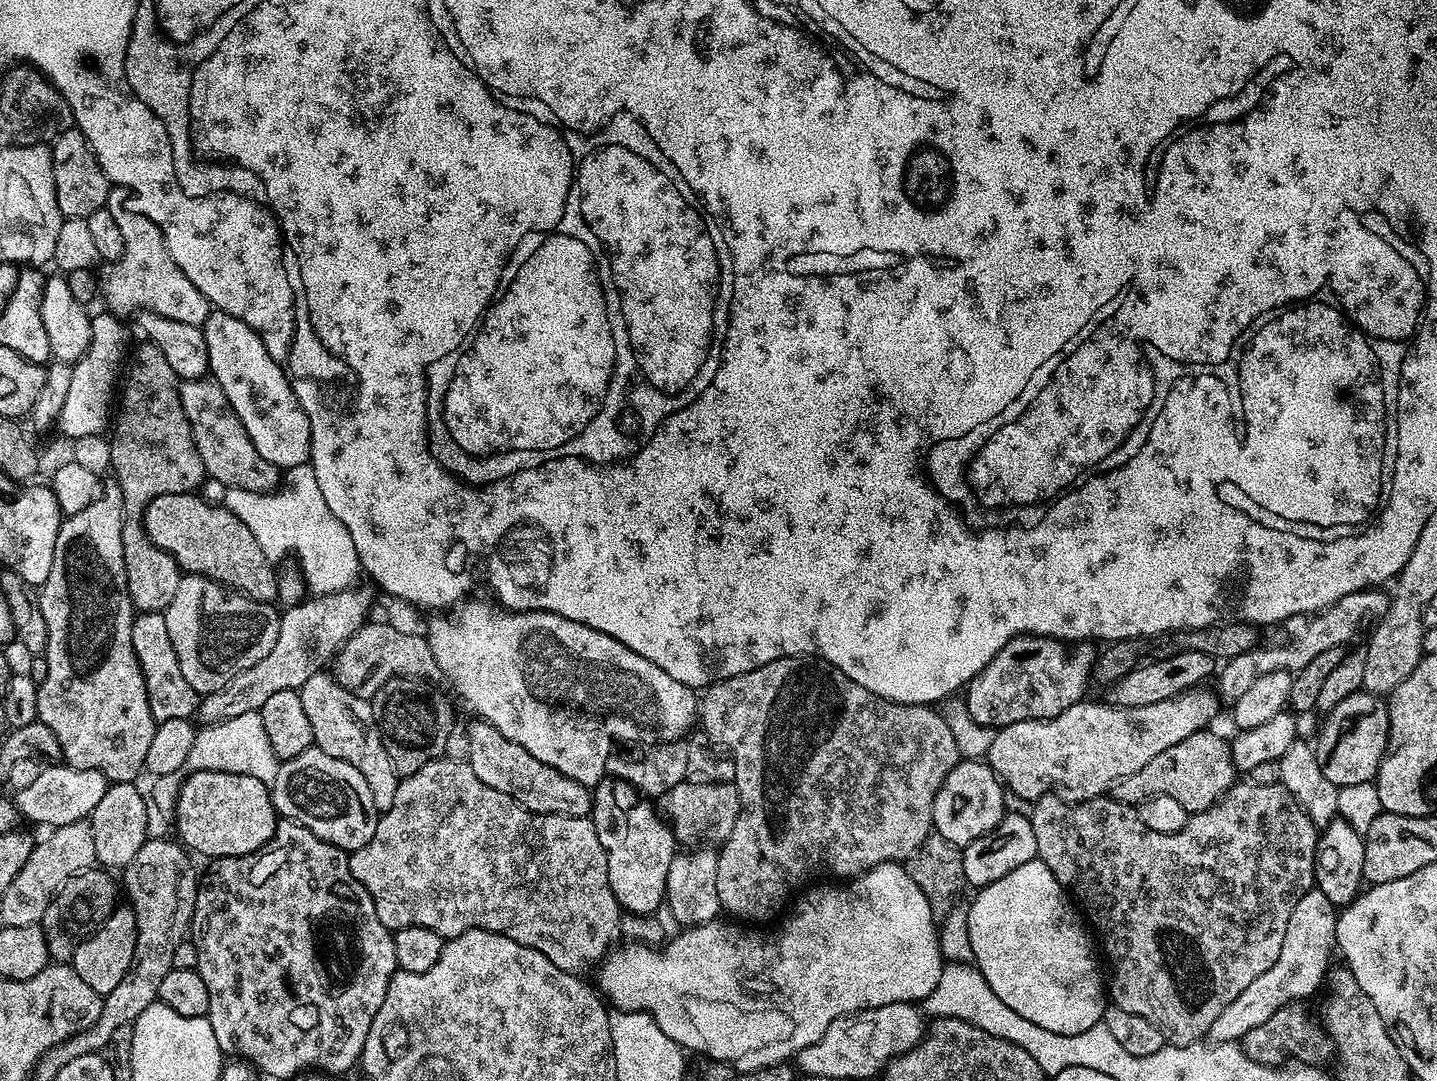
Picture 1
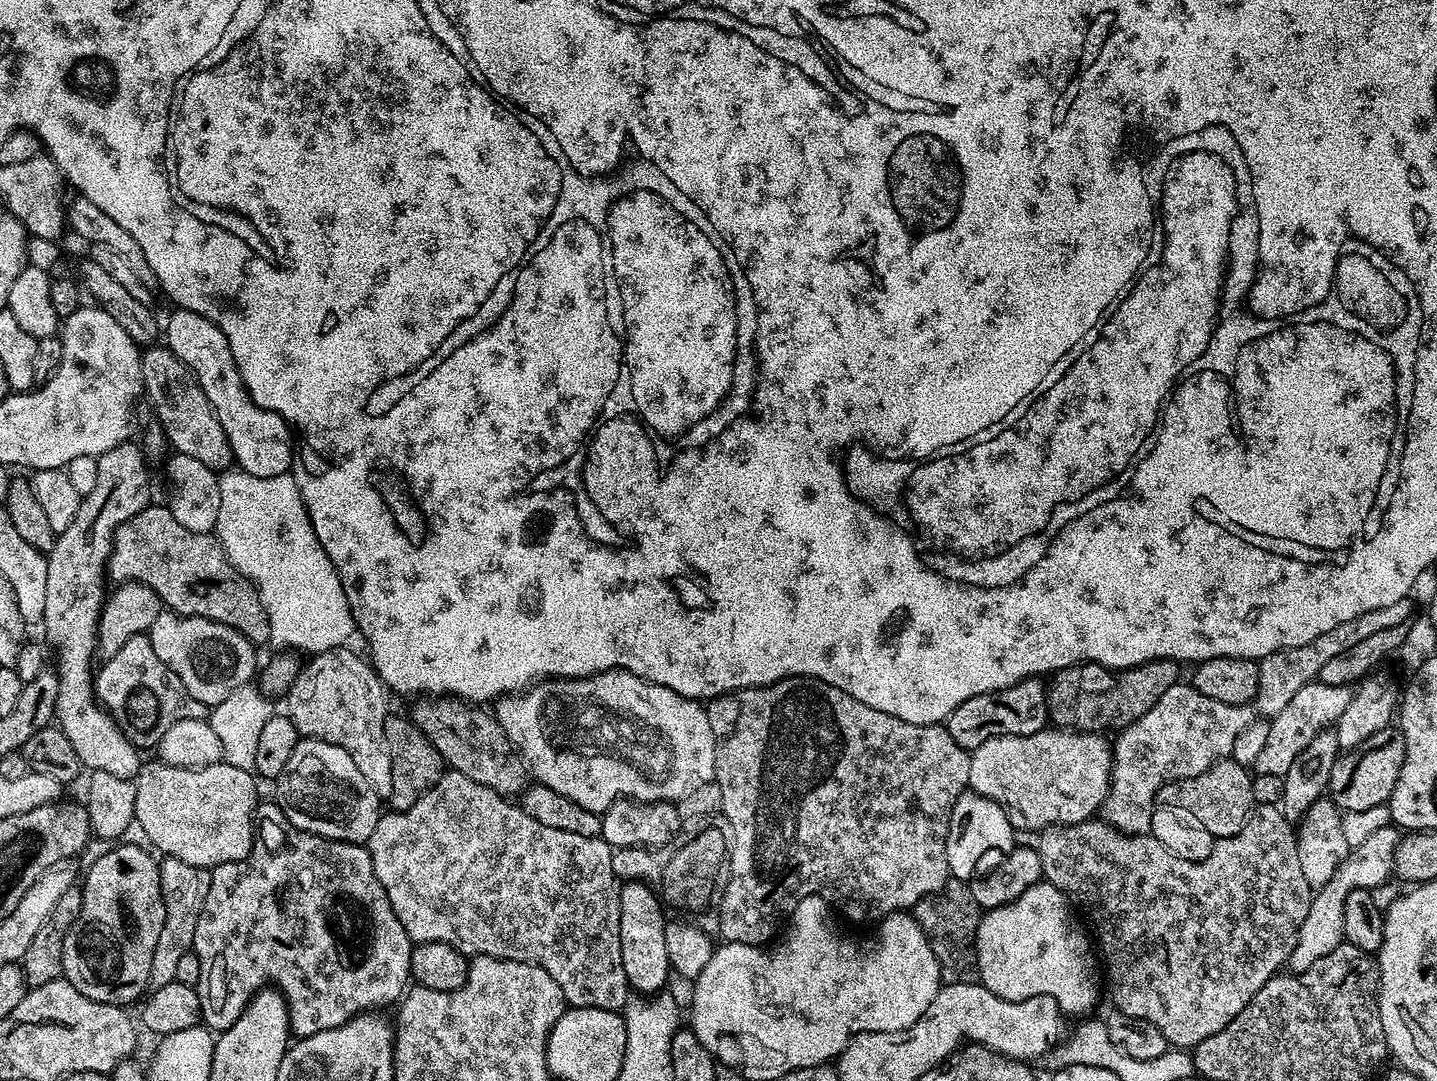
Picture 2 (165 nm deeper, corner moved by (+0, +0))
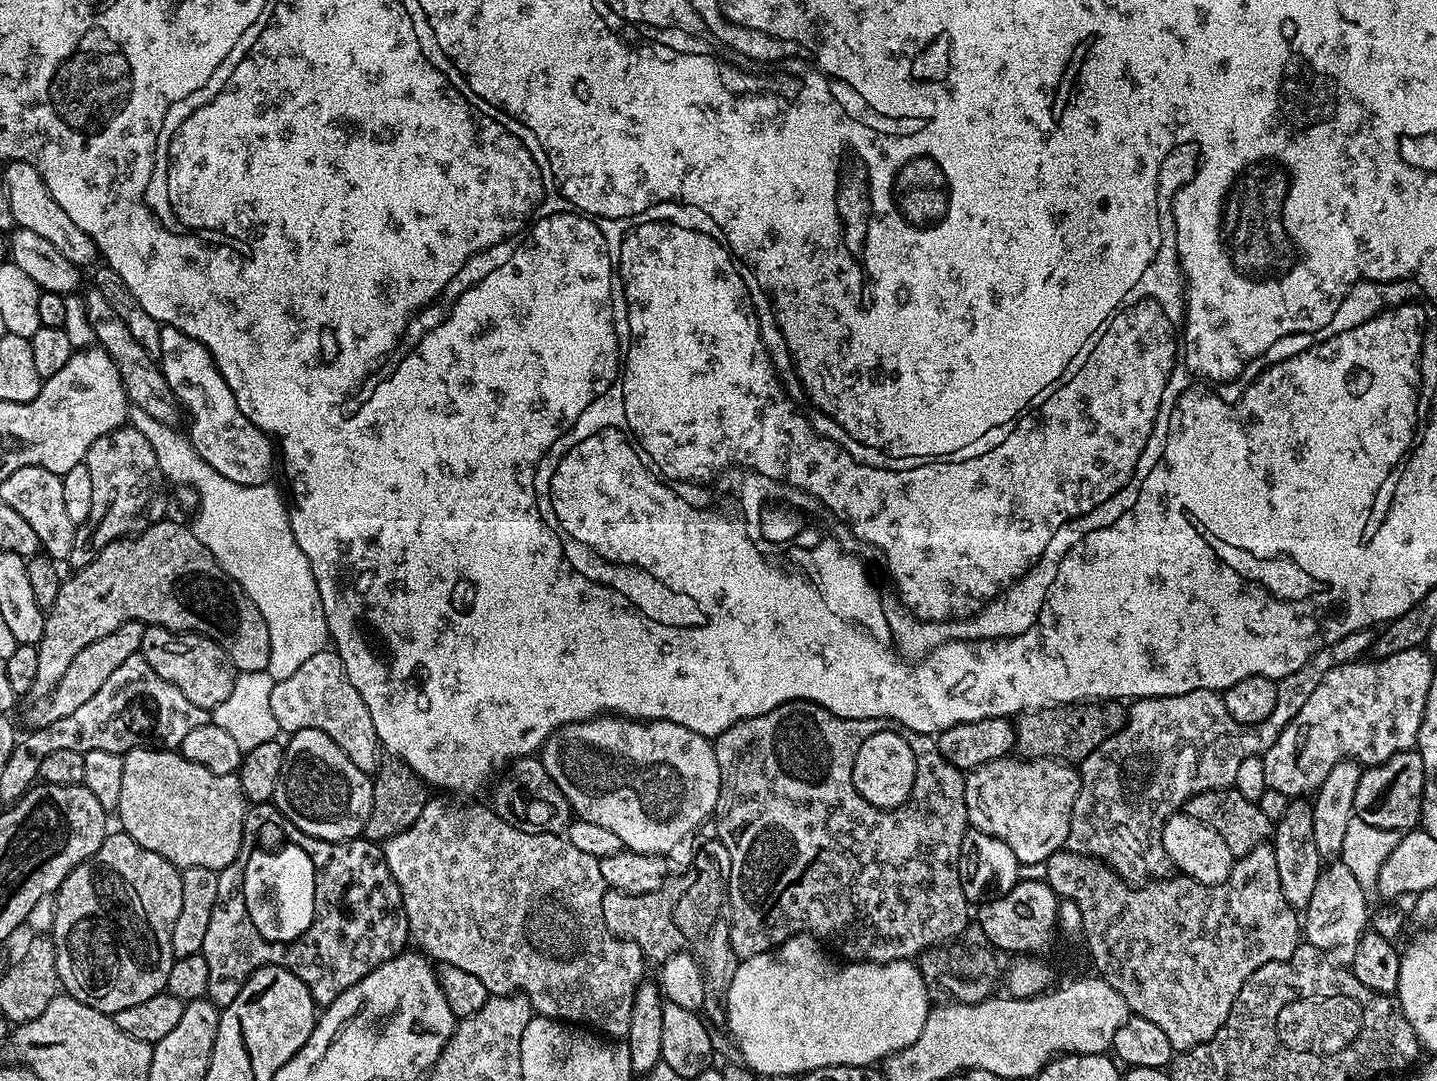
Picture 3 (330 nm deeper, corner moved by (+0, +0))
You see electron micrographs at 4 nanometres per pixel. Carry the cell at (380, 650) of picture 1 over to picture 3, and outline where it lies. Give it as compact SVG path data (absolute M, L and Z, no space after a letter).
M535 755L522 756L510 765L512 780L504 780L496 789L493 787L491 807L510 826L526 834L560 834L567 829L574 819L568 799L558 790L554 778L546 774L544 764Z

